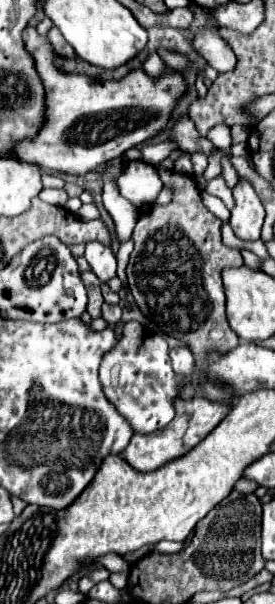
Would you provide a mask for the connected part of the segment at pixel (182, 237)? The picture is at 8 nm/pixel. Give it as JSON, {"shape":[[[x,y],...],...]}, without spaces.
{"shape":[[[161,165],[155,167],[159,177],[175,187],[175,197],[165,207],[147,205],[141,209],[137,227],[133,231],[135,249],[127,265],[127,283],[143,315],[157,323],[163,333],[187,341],[195,361],[203,363],[209,349],[229,351],[239,345],[239,337],[233,333],[225,317],[221,269],[243,265],[243,257],[239,249],[223,245],[221,219],[209,213],[201,203],[193,177],[177,177],[173,171],[165,171]]]}

